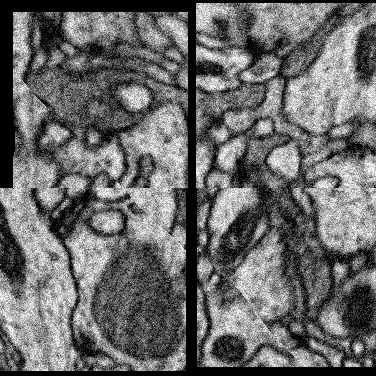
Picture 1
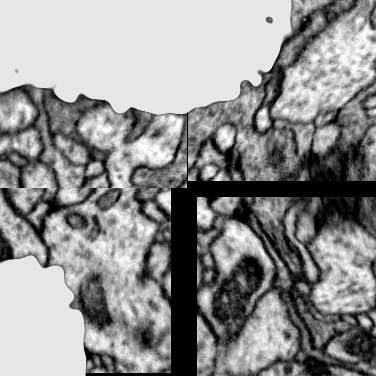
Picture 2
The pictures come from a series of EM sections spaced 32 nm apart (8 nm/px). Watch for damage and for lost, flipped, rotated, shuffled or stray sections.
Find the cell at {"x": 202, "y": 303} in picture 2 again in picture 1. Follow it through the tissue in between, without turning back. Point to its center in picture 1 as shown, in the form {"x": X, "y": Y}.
{"x": 235, "y": 225}

